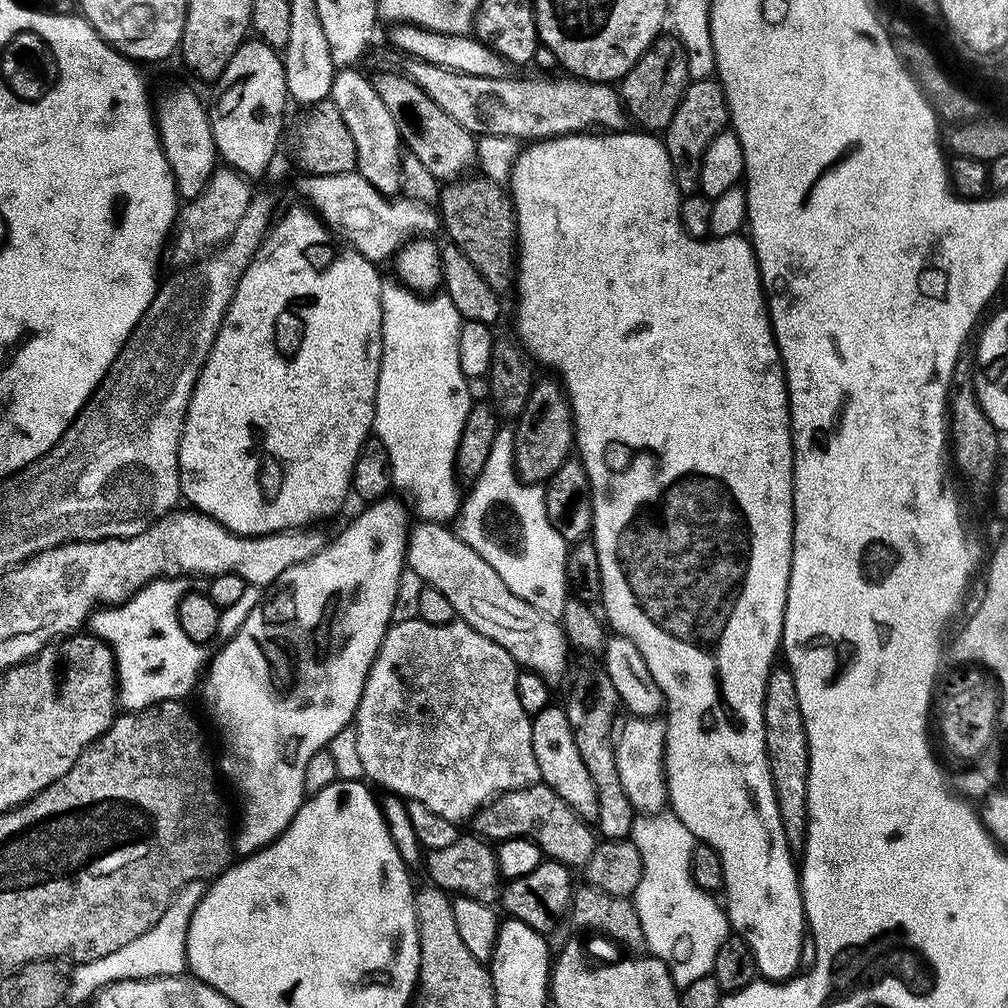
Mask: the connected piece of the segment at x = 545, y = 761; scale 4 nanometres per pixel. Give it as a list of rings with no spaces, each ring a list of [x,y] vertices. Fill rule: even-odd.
[[[549,706],[543,708],[537,716],[531,717],[532,745],[534,746],[534,762],[538,762],[540,780],[547,788],[554,790],[574,814],[583,820],[595,822],[598,818],[598,790],[594,790],[594,781],[590,779],[590,770],[586,770],[586,762],[582,762],[582,754],[578,754],[578,742],[574,742],[574,730],[563,707]]]

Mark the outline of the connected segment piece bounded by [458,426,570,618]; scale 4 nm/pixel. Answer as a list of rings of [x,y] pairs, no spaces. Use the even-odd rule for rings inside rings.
[[[501,426],[496,435],[494,446],[490,446],[490,458],[486,458],[486,466],[482,466],[482,474],[471,481],[469,490],[463,497],[458,513],[458,535],[474,554],[486,558],[491,568],[496,571],[498,578],[502,578],[512,593],[534,606],[539,612],[553,618],[562,614],[562,606],[570,598],[568,586],[568,561],[569,541],[554,530],[550,518],[546,514],[544,490],[538,484],[526,484],[516,474],[514,466],[514,431],[511,427]]]

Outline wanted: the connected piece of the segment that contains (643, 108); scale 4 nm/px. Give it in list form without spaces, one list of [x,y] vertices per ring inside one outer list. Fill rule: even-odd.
[[[661,35],[644,51],[642,58],[618,82],[618,91],[631,123],[652,134],[663,133],[668,127],[682,94],[689,86],[688,51],[675,35]],[[668,35],[668,36],[667,36]],[[641,124],[641,125],[640,125]]]

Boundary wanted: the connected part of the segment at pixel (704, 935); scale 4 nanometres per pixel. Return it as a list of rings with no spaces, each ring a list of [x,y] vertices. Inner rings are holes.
[[[661,810],[655,814],[637,815],[635,822],[632,823],[632,835],[630,839],[634,846],[638,846],[638,854],[642,854],[642,882],[638,882],[638,886],[636,887],[634,903],[638,910],[638,922],[642,922],[642,934],[646,934],[647,951],[651,955],[657,956],[668,967],[677,986],[683,986],[690,982],[698,982],[698,978],[711,973],[714,966],[714,954],[718,954],[718,946],[722,946],[722,942],[730,935],[730,925],[727,911],[722,907],[721,901],[713,893],[702,890],[702,886],[698,886],[698,882],[694,882],[694,878],[690,874],[690,858],[692,857],[694,837],[690,834],[690,830],[686,830],[683,822],[677,816],[672,815],[671,811]]]

